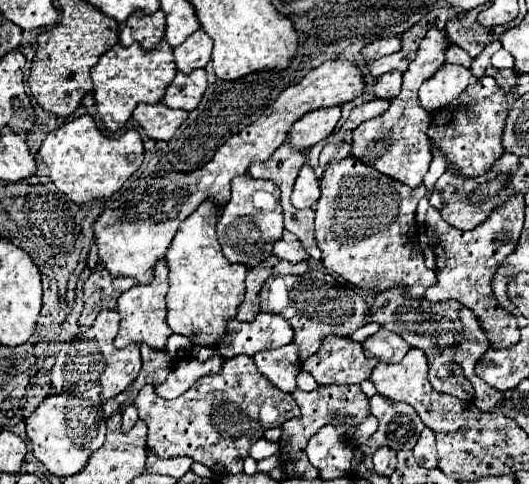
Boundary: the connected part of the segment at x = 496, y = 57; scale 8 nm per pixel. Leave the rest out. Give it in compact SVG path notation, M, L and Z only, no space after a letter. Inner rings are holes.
M501 48L499 52L493 54L491 64L493 64L495 68L513 68L513 56L511 56L507 50Z

